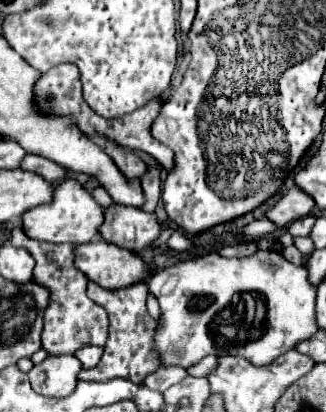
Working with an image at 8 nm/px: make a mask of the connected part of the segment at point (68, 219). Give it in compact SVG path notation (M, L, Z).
M65 178L63 182L53 186L53 200L49 204L35 206L21 216L23 232L33 240L61 244L63 240L69 244L83 244L97 238L97 228L103 222L103 208L95 202L95 198L87 192L83 184L75 178Z

